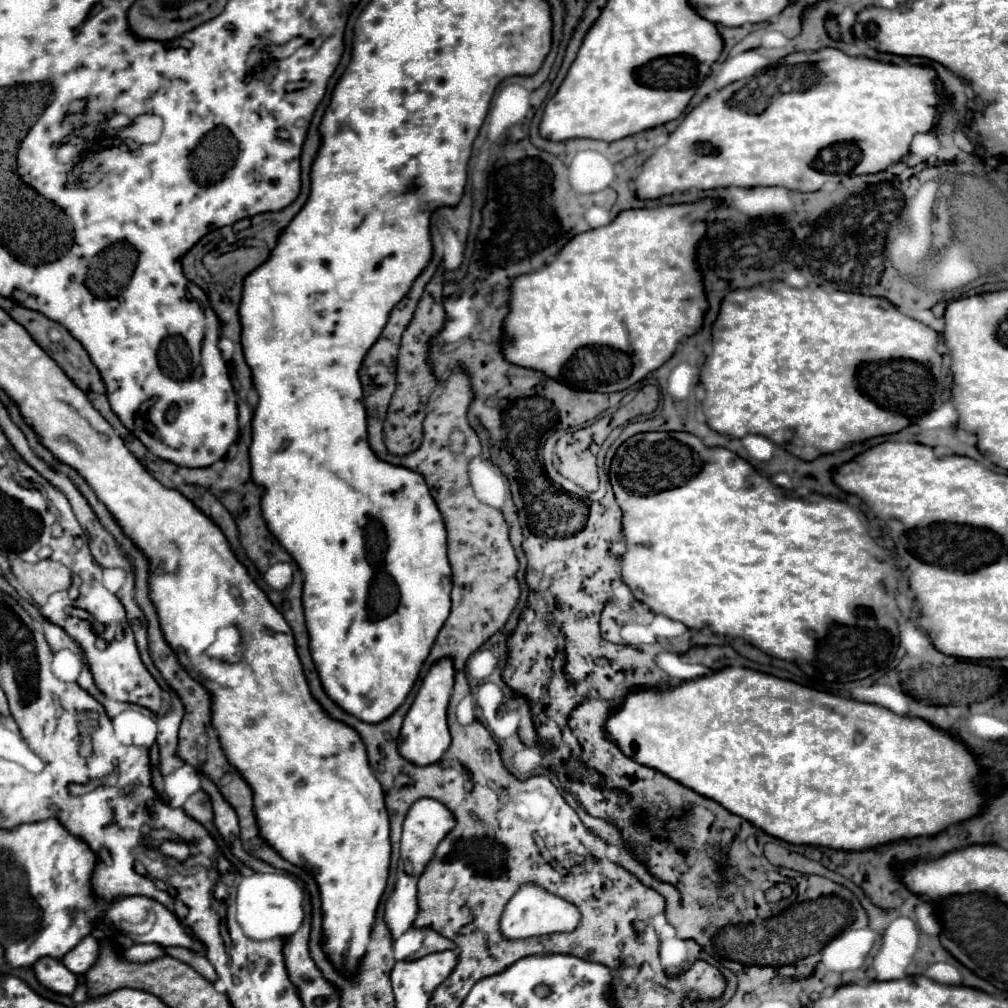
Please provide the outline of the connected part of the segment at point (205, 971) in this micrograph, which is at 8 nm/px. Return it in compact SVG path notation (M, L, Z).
M175 946L167 948L167 954L173 956L173 958L177 958L177 960L181 960L181 962L185 962L185 964L189 964L191 968L195 968L201 976L205 976L205 980L217 982L217 972L215 972L213 964L209 964L207 956L195 954L195 952L187 950L187 948L175 948Z

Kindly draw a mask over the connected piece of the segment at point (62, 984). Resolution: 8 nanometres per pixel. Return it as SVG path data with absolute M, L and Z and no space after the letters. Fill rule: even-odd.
M41 958L33 970L37 980L49 990L59 994L73 994L77 988L77 976L73 976L73 972L69 972L69 968L65 968L65 964L61 964L57 958Z

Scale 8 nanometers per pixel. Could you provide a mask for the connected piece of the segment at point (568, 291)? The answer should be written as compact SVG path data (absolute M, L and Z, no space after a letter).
M705 198L689 204L663 204L657 208L637 208L637 210L625 210L621 212L611 224L603 228L595 228L589 232L583 232L575 236L557 256L557 260L539 272L523 274L515 278L511 286L511 312L505 318L505 328L509 342L505 344L505 358L517 366L541 370L551 378L557 378L559 382L575 388L575 390L589 390L589 392L615 392L615 390L627 390L631 384L643 380L649 372L661 368L677 350L683 338L689 338L697 334L703 328L705 314L709 310L705 280L701 274L701 266L697 262L697 244L705 238L705 228L709 228L707 216L711 210L715 210L721 204L719 198Z

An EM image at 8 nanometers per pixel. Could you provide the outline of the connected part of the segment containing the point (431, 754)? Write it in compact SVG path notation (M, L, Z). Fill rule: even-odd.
M439 660L433 664L433 668L427 672L423 678L419 692L413 700L411 710L407 712L401 728L401 738L399 738L399 752L403 758L417 766L427 766L437 762L445 750L451 744L449 736L449 724L447 724L447 708L449 708L449 696L453 692L453 660Z

